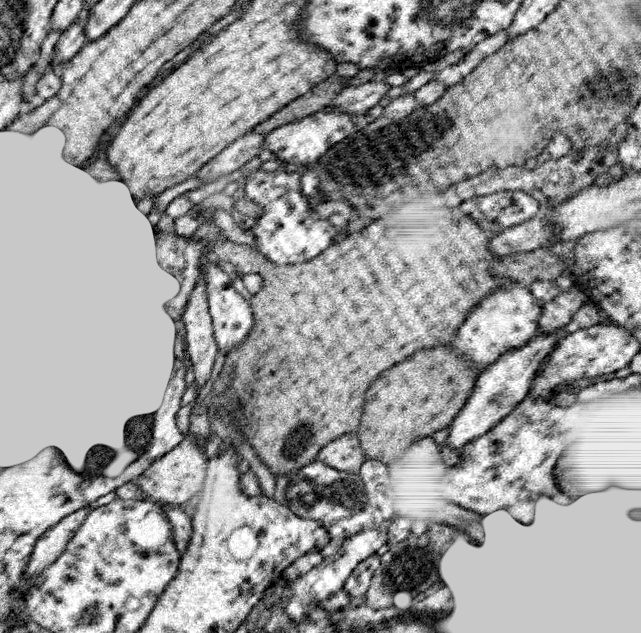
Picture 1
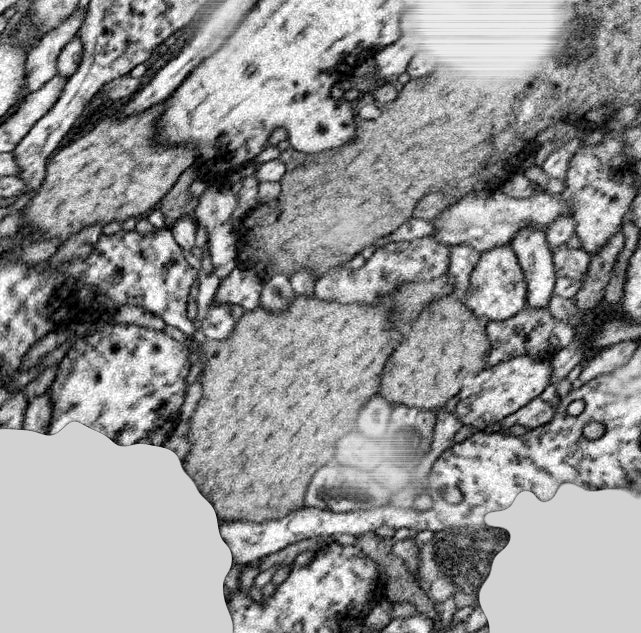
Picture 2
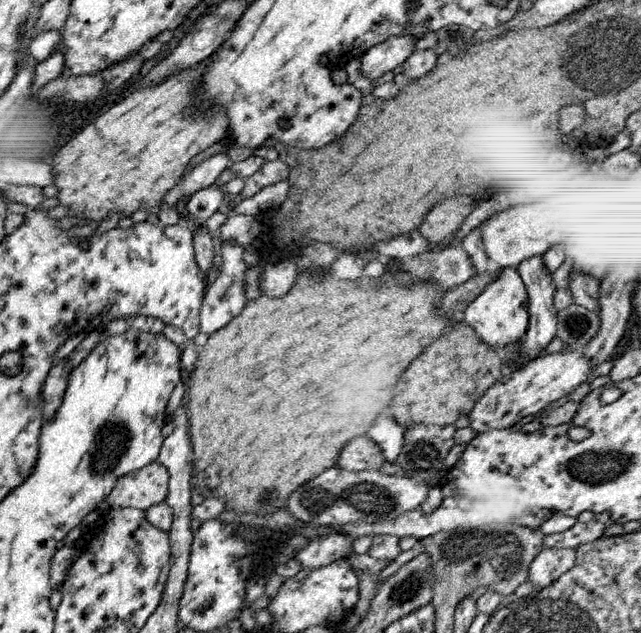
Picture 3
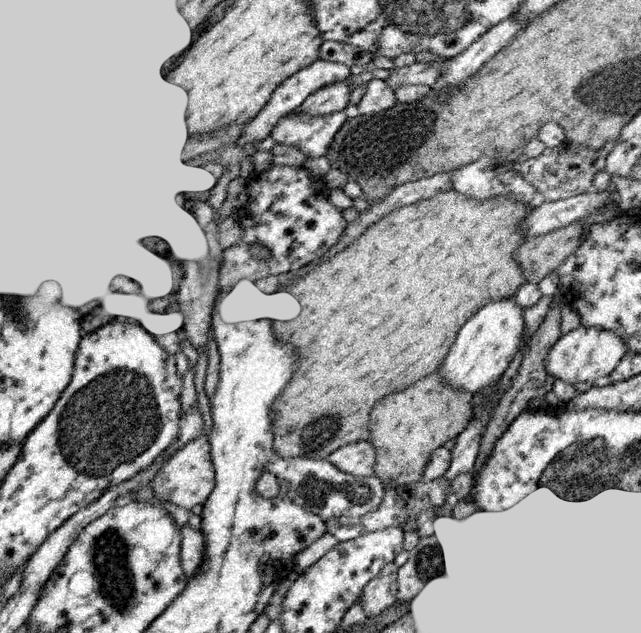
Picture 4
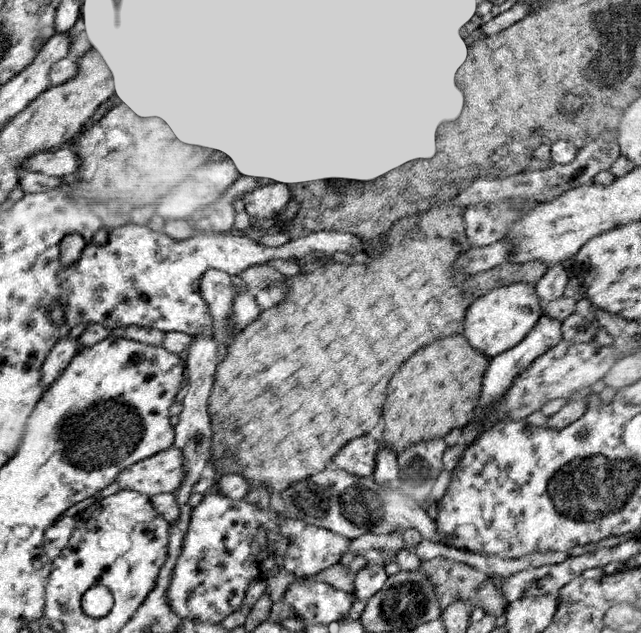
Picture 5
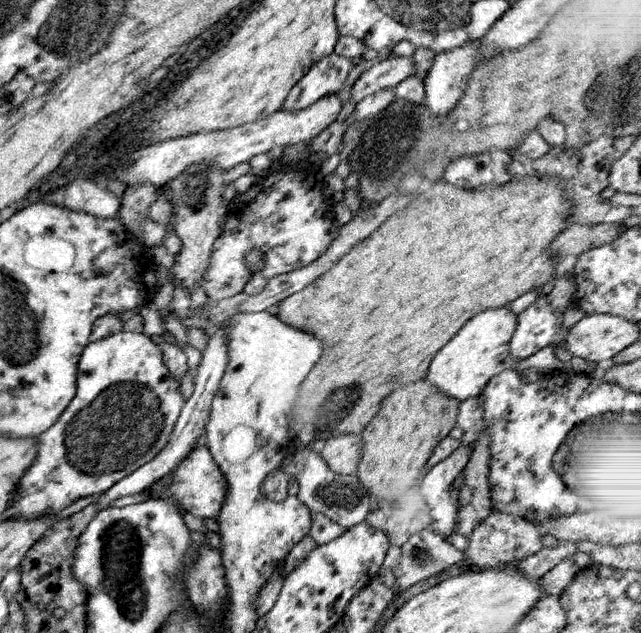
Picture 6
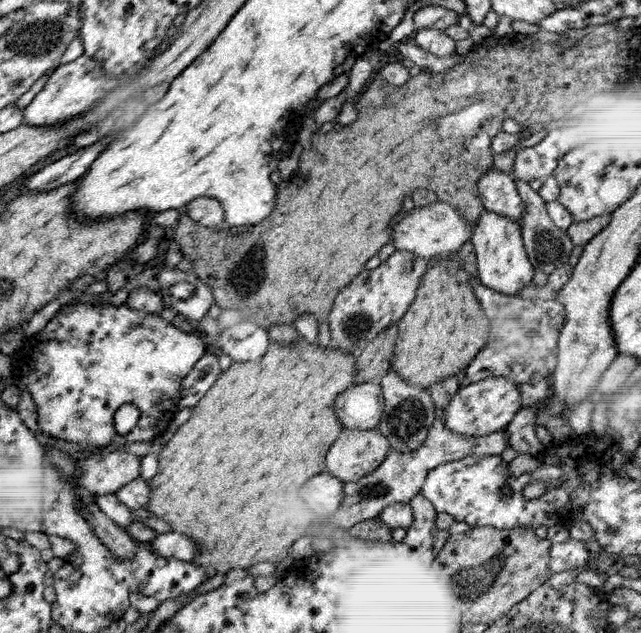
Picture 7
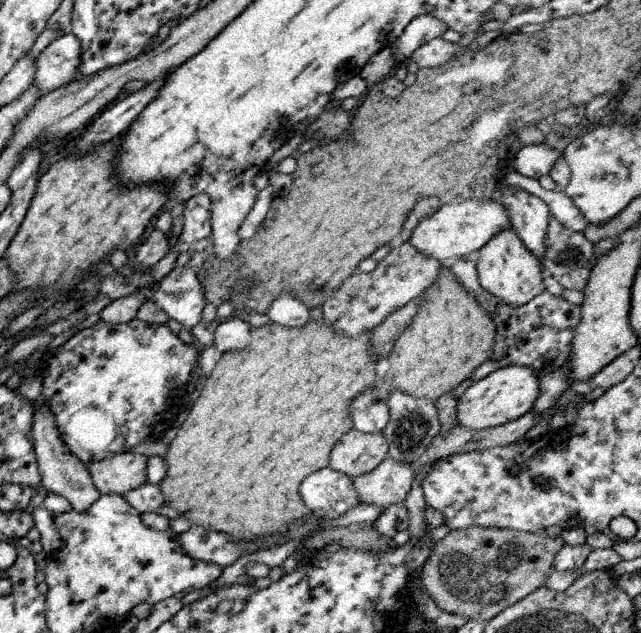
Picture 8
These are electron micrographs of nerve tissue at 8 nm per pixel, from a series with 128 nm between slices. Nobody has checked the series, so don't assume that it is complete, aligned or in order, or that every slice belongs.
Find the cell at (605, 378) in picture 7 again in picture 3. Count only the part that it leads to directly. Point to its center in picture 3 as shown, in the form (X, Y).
(635, 362)

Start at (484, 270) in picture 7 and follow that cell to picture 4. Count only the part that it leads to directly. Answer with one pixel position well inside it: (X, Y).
(485, 346)

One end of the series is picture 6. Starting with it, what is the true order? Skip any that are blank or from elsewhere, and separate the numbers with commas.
6, 4, 1, 5, 3, 2, 8, 7

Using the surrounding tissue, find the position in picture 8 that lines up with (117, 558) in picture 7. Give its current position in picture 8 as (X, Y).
(114, 556)

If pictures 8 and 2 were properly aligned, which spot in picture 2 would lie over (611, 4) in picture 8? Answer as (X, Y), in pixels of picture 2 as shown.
(613, 0)

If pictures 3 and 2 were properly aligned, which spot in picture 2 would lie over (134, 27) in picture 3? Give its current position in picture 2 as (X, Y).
(152, 25)

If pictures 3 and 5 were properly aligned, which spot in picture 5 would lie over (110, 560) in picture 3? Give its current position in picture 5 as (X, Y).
(105, 534)

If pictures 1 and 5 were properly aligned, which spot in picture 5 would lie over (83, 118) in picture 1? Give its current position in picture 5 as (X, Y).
(83, 100)

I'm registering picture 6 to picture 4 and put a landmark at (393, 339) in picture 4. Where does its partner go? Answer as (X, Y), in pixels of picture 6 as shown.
(388, 339)

